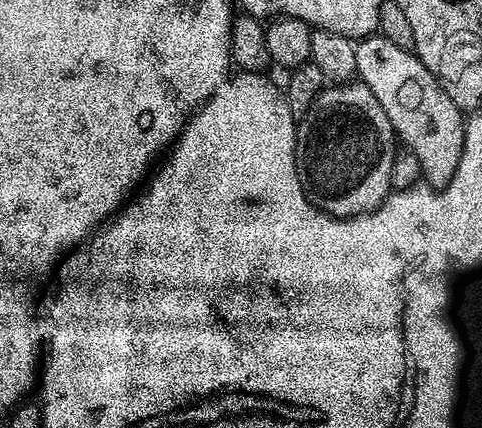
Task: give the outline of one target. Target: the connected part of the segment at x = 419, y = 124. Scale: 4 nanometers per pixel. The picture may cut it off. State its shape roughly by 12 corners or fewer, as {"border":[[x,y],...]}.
{"border":[[380,33],[356,78],[438,188],[453,180],[465,119],[412,50]]}

